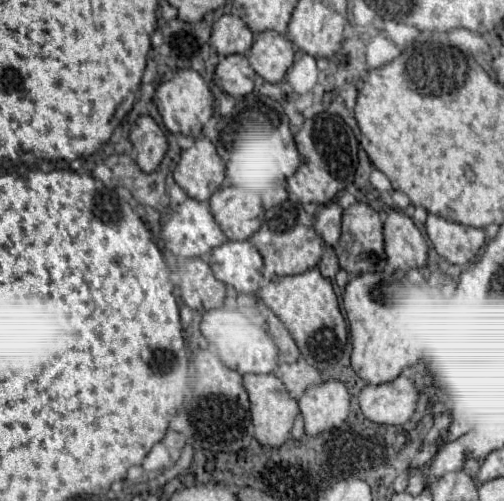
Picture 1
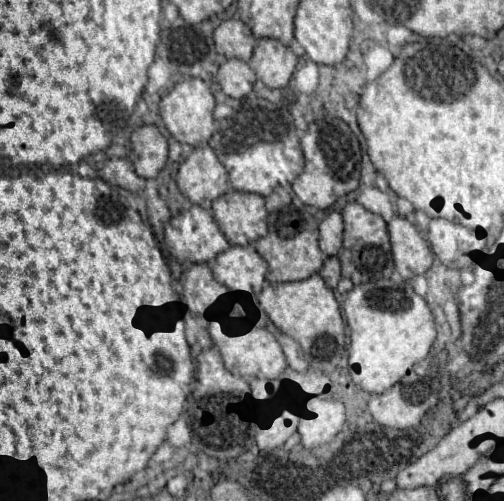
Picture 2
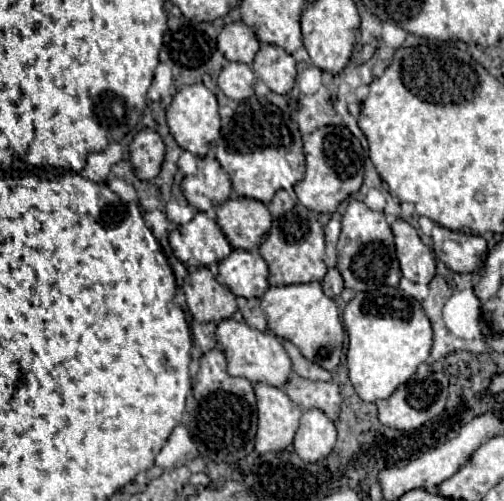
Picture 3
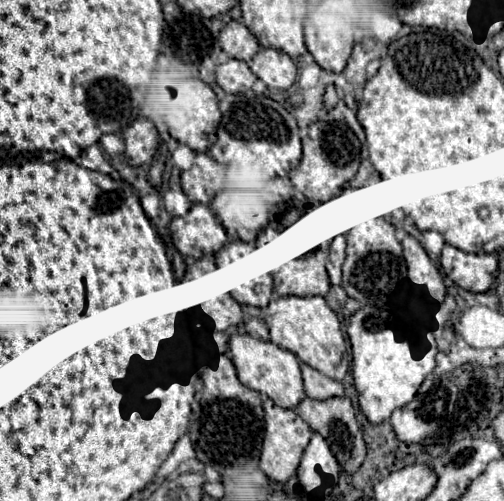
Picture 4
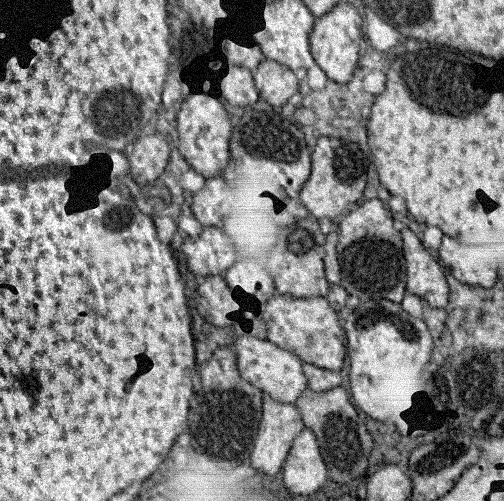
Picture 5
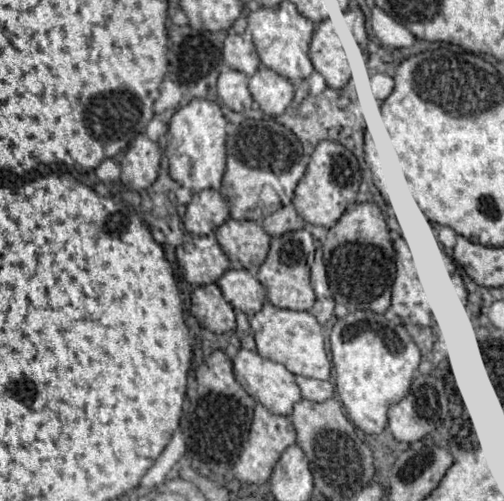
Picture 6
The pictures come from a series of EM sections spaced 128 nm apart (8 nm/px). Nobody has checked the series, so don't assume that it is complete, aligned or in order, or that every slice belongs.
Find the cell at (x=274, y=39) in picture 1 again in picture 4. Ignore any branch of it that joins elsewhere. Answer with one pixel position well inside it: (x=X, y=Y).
(x=278, y=71)

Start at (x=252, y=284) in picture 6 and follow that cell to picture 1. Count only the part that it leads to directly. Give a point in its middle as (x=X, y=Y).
(x=237, y=264)

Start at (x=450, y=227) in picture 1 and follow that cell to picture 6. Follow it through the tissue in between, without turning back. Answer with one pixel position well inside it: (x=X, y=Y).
(x=490, y=266)

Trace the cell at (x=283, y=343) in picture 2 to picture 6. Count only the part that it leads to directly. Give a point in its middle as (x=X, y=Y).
(x=314, y=391)

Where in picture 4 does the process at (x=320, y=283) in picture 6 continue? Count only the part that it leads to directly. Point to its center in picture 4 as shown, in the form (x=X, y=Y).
(x=338, y=244)

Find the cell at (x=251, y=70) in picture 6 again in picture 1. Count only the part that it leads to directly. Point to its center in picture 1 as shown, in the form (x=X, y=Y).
(x=230, y=35)

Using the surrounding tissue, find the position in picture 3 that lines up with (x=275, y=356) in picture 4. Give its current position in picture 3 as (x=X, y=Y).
(x=272, y=349)

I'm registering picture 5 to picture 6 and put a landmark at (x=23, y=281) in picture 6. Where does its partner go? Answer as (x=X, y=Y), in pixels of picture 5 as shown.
(x=33, y=277)

